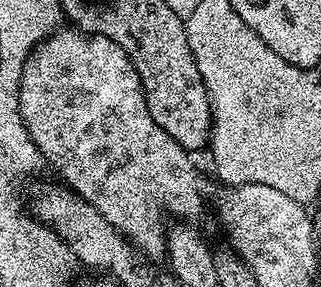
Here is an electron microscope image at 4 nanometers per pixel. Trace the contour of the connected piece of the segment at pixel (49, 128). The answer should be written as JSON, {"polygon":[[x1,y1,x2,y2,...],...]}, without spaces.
{"polygon":[[61,27,50,33,41,44,34,47,28,59,25,60,21,76,21,90,19,91,19,111,35,147,42,155,44,164,50,165,62,177,58,178,68,188,79,194,91,207,95,207,95,211,99,211,99,215,103,215,103,219,107,219,107,223,111,223,111,227,119,230,133,244,134,249,146,258,154,259,153,257,164,258,166,256,167,224,165,225,165,216,168,213,177,217,173,219,193,219,189,217,197,217,204,211,205,196,212,191,212,183,193,166,193,161,189,158,192,157,190,150,175,143,175,139,171,139,171,135,167,135,167,131,163,131,163,127,159,127,159,123,155,123,155,119,151,119,151,111,147,111,147,99,137,69,123,51,123,47,119,47,119,43,115,43,111,38,82,33,76,27]]}

